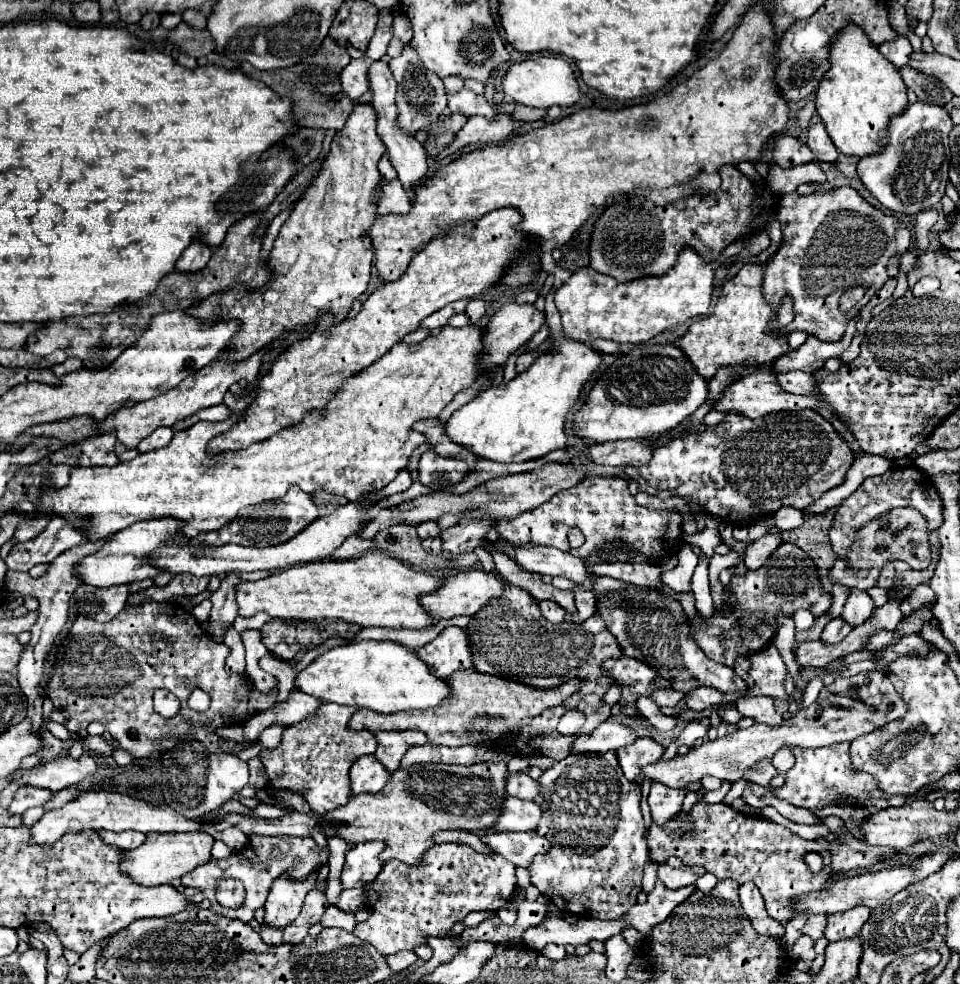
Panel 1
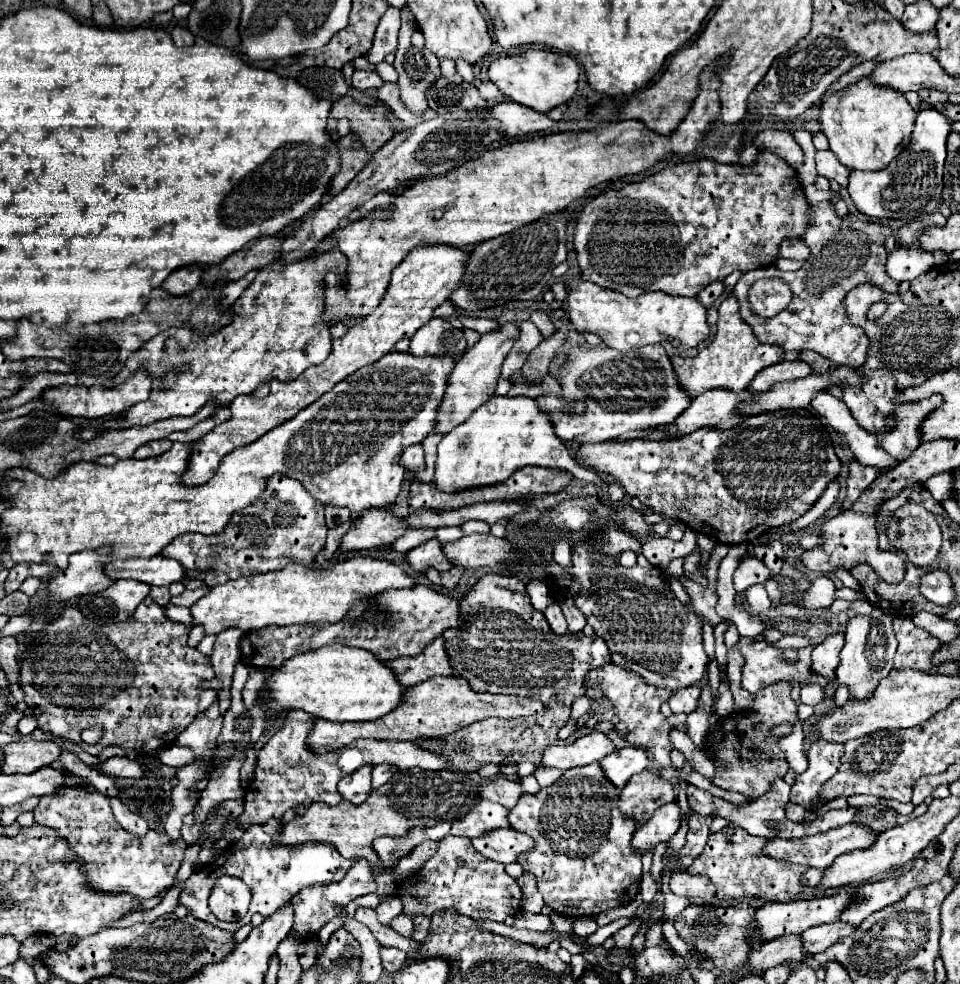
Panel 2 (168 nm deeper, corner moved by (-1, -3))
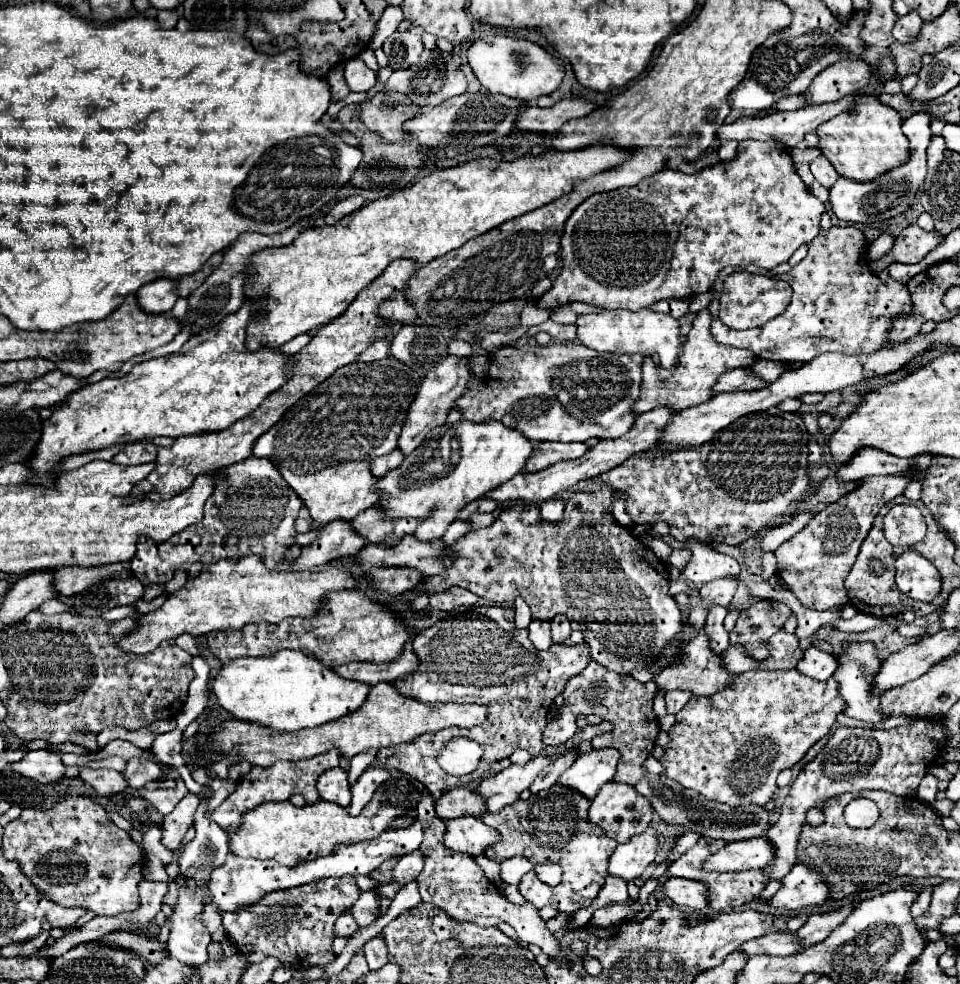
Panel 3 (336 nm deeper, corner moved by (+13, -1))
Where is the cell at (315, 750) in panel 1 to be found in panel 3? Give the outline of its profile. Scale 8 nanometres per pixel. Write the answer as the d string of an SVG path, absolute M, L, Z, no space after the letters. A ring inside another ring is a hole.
M330 750L330 754L318 754L310 760L274 762L268 768L254 766L250 770L250 774L238 782L236 790L214 812L206 812L206 818L214 820L222 830L228 830L230 826L234 826L234 830L238 830L238 826L242 822L242 814L246 810L252 810L254 806L260 806L262 802L270 802L270 800L278 802L278 800L288 800L292 794L302 794L306 798L306 802L314 804L314 802L318 802L318 790L316 790L318 776L328 768L336 768L338 762L340 762L338 754L334 754L334 750Z

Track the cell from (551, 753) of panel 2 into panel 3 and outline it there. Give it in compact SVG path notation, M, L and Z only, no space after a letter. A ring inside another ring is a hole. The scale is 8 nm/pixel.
M536 756L522 768L512 764L500 774L494 774L482 780L476 790L478 790L478 796L484 800L486 812L500 812L504 806L516 802L518 794L526 790L534 782L536 774L542 768L546 768L554 758L556 756Z

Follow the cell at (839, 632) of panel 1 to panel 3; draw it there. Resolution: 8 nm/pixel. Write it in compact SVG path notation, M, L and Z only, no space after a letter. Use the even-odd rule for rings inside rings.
M808 648L802 662L798 662L796 670L804 676L810 676L814 680L826 680L836 670L836 658L820 648Z

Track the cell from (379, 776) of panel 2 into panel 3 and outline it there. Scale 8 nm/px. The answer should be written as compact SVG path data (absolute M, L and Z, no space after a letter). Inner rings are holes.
M368 768L352 786L352 804L348 806L348 814L356 816L362 812L362 808L370 802L376 788L390 780L390 772L384 768Z

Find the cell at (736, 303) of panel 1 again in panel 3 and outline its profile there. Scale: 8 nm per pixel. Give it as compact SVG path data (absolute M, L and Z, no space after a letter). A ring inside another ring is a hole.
M700 310L696 314L692 328L688 332L688 338L684 342L684 350L680 354L678 366L672 372L664 374L664 370L654 368L654 364L648 362L648 358L642 362L642 386L640 386L640 396L636 398L632 406L634 414L644 414L660 406L666 406L672 410L684 410L684 408L702 404L710 400L712 386L720 378L720 374L734 368L746 368L756 360L754 354L750 354L750 350L718 346L714 342L714 336L710 334L710 322L712 322L712 316L708 310Z

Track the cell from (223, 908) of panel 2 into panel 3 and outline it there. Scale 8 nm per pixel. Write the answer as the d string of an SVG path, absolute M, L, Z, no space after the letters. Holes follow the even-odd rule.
M324 878L322 882L270 892L246 908L224 914L222 926L226 936L232 938L238 952L246 954L250 964L274 956L290 968L326 966L336 958L332 950L334 922L358 900L358 896L360 888L354 878Z

